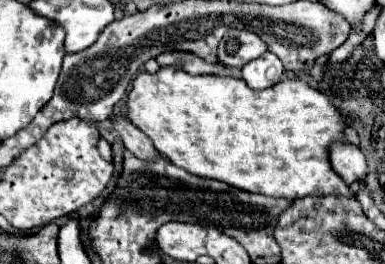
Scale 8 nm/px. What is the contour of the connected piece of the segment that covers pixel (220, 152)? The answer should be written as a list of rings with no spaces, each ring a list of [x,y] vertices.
[[[166,66],[166,68],[160,68],[156,74],[148,74],[148,72],[138,74],[138,78],[134,80],[132,90],[128,94],[128,118],[132,120],[134,126],[138,126],[152,140],[154,148],[164,158],[168,158],[176,166],[192,172],[194,176],[212,178],[218,182],[226,182],[228,186],[236,186],[238,190],[248,190],[248,192],[256,192],[256,194],[264,194],[264,196],[272,196],[272,198],[286,198],[286,200],[296,200],[296,198],[304,198],[304,196],[326,196],[326,194],[348,196],[350,194],[348,186],[332,170],[332,164],[330,164],[330,146],[334,142],[340,142],[340,140],[346,142],[344,130],[350,126],[350,122],[348,122],[348,118],[344,118],[340,114],[340,110],[336,110],[336,106],[322,92],[310,88],[302,80],[282,80],[272,88],[256,92],[256,90],[248,88],[242,78],[234,78],[234,76],[190,76],[184,70],[176,70],[172,66]]]

